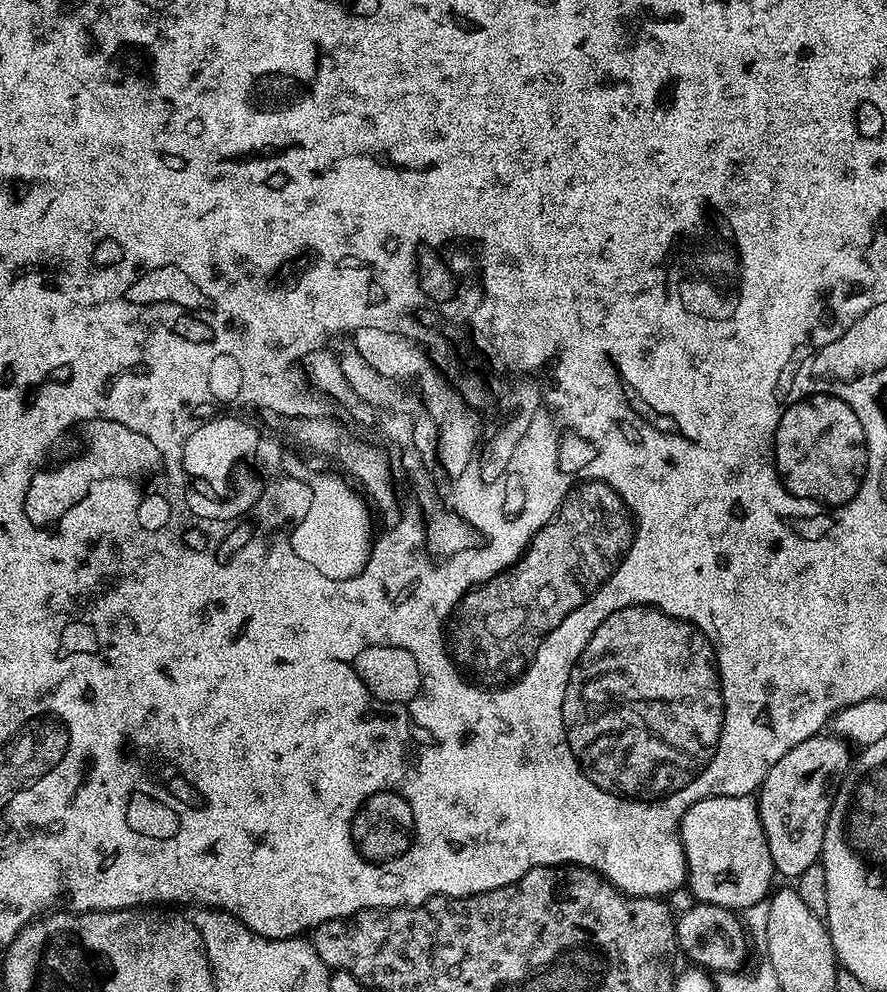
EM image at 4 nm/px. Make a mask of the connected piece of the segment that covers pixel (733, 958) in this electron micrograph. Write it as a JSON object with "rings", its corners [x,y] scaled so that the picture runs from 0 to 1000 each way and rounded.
{"rings":[[[785,909],[780,916],[766,920],[760,930],[763,957],[768,961],[771,959],[776,970],[807,982],[832,980],[840,975],[846,944],[835,924],[826,916]]]}

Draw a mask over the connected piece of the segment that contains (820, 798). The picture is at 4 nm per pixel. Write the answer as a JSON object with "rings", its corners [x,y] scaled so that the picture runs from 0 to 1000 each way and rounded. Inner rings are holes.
{"rings":[[[938,740],[915,742],[909,748],[895,752],[891,760],[877,764],[873,772],[864,780],[855,795],[852,815],[857,819],[859,837],[864,841],[864,849],[868,853],[870,874],[876,880],[899,885],[906,877],[921,871],[927,857],[927,845],[931,837],[936,799],[940,794],[940,787],[957,773],[957,751]]]}

